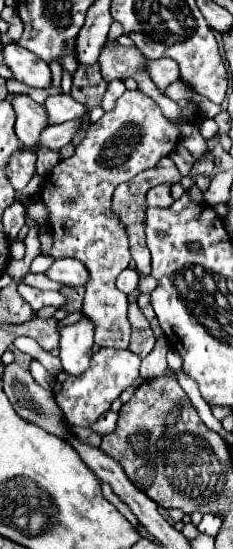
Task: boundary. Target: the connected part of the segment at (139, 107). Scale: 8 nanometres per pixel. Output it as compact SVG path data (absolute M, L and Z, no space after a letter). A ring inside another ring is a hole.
M125 92L115 108L111 112L105 112L95 124L89 126L87 136L75 146L75 154L67 160L61 160L51 174L45 176L43 188L41 188L41 202L47 208L49 214L49 232L53 238L51 250L41 250L41 254L51 258L77 258L85 264L89 270L89 282L85 292L85 304L83 314L95 324L95 344L103 348L117 348L125 350L131 340L131 326L127 320L127 296L117 290L115 278L121 270L129 266L131 254L129 254L129 236L125 234L125 226L121 226L121 220L111 210L111 198L115 188L121 182L131 180L139 172L153 168L163 156L169 156L171 150L179 142L179 124L171 124L159 110L157 102L153 102L149 96L135 92Z

